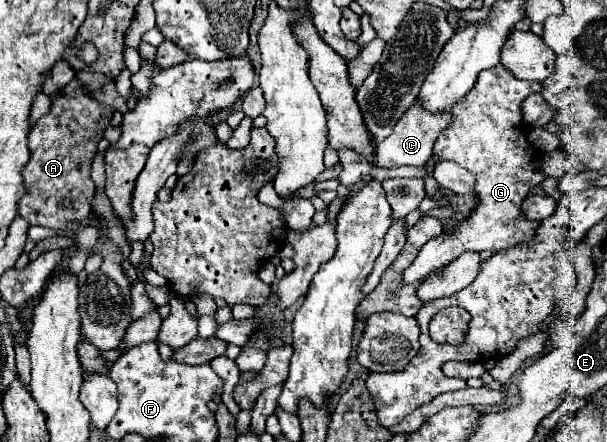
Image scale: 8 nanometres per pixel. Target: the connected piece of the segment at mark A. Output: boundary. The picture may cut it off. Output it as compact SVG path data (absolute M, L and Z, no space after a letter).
M72 78L58 94L50 96L50 100L50 112L44 114L28 134L32 152L30 162L22 168L26 194L18 200L18 214L32 226L76 230L82 224L86 226L92 214L90 202L94 198L94 182L90 178L90 164L116 110L98 106L98 102L86 94L78 78Z

